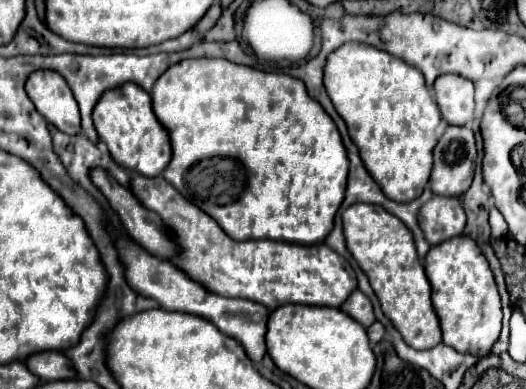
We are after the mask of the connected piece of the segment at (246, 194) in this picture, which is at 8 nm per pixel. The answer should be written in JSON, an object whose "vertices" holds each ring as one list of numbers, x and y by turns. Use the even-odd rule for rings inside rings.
{"vertices":[[200,58,200,60,182,60,174,66,170,66,154,84,152,88,152,108,156,118,162,122,162,126,170,134,172,142,172,160,164,170,164,178,180,190,180,194,198,206,200,210,208,212,226,234,230,234,234,240,260,240,260,238,270,238,270,240,282,240,282,242,294,242,294,244,318,244,322,242,334,226,334,214,340,208,344,200,344,186,348,178,348,156,346,148,342,144,342,138,332,122,332,118,322,110,322,106,312,100,306,92,304,82,286,76,286,74,272,74,272,72,262,72,254,70,250,66,234,64,230,60,222,58]]}

